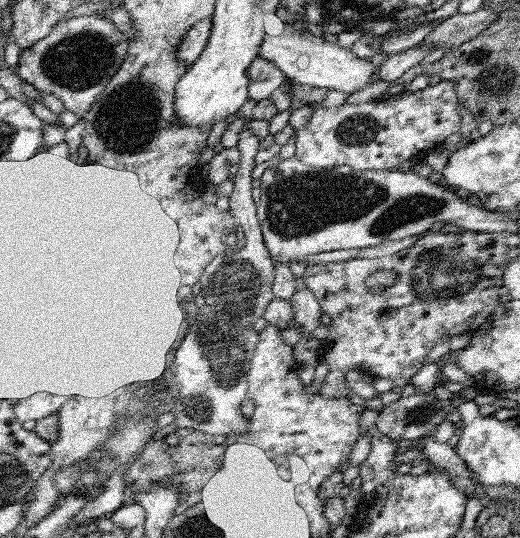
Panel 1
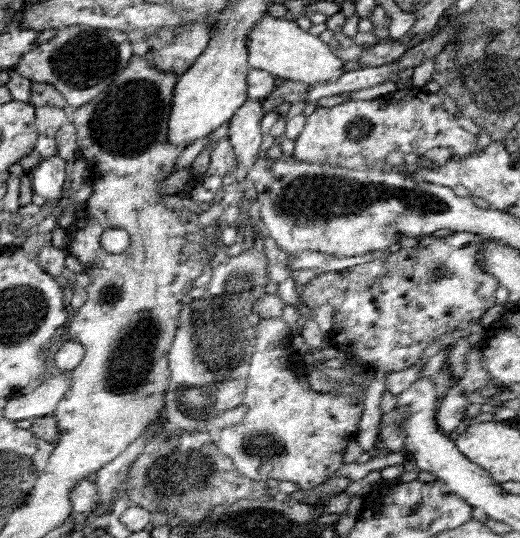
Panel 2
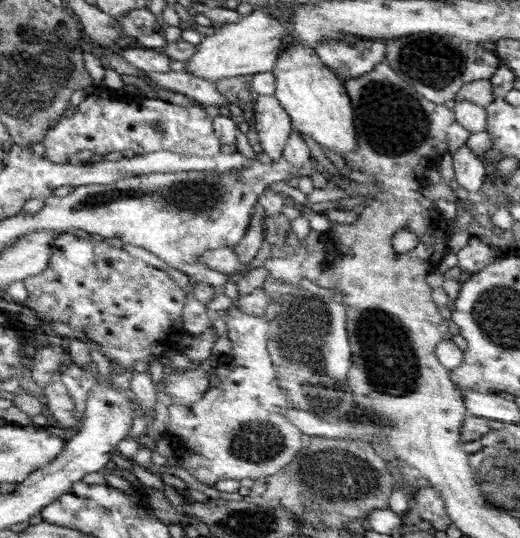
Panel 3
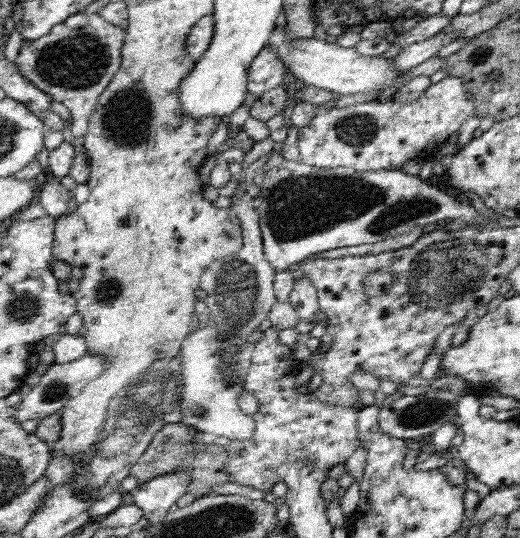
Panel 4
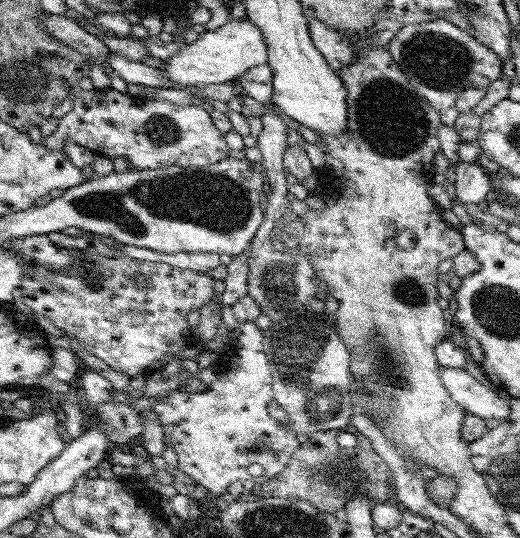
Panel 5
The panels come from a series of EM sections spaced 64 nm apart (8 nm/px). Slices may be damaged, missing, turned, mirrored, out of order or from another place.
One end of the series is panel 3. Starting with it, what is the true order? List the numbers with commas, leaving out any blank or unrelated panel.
3, 2, 5, 1, 4

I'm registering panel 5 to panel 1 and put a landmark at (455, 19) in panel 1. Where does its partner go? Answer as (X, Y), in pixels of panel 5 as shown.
(64, 19)

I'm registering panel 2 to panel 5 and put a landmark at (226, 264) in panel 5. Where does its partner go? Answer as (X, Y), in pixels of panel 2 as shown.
(293, 264)

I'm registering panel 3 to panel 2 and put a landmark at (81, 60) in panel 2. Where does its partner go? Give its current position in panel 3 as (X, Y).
(438, 60)

